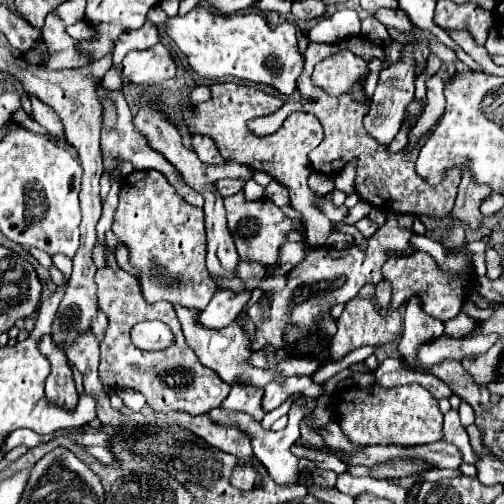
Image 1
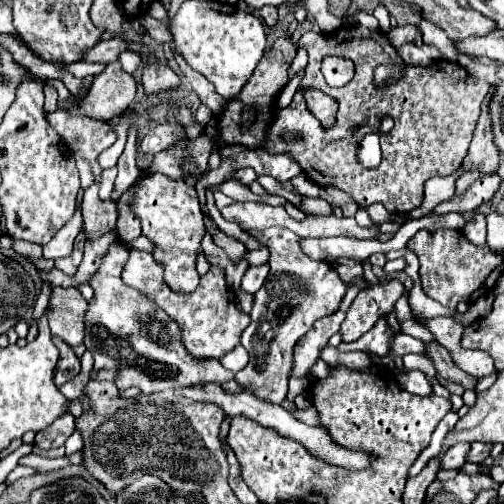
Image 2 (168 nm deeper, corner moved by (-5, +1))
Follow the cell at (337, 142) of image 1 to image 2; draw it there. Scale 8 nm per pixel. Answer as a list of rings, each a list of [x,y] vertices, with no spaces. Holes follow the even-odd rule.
[[[346,25],[336,29],[334,33],[314,33],[308,31],[300,37],[298,47],[308,51],[308,65],[306,65],[306,73],[296,89],[296,95],[292,99],[292,103],[284,109],[276,109],[274,113],[274,121],[268,125],[266,131],[266,143],[264,149],[272,155],[278,153],[286,153],[290,155],[300,167],[302,171],[320,187],[336,187],[340,191],[344,191],[346,195],[350,195],[354,199],[354,203],[358,207],[368,207],[372,203],[382,203],[390,213],[410,213],[412,209],[420,207],[424,201],[424,183],[432,177],[446,177],[452,175],[464,161],[470,141],[472,141],[472,133],[474,133],[474,125],[478,121],[478,113],[480,113],[480,103],[488,93],[488,83],[486,81],[478,81],[472,75],[468,75],[468,71],[464,67],[460,67],[458,63],[450,63],[450,61],[440,61],[428,67],[422,65],[404,65],[402,57],[398,55],[398,51],[390,45],[386,33],[382,29],[366,29],[362,25]],[[326,55],[339,55],[351,59],[355,65],[354,79],[348,81],[344,87],[340,89],[332,89],[324,83],[324,77],[320,73],[320,61]],[[382,63],[396,63],[404,67],[404,77],[386,87],[386,89],[376,89],[372,85],[372,71],[382,65]],[[304,89],[320,89],[326,95],[334,97],[338,101],[338,115],[336,115],[336,123],[332,129],[322,129],[320,121],[308,111],[306,101],[302,97]],[[384,117],[390,117],[394,121],[394,127],[388,133],[380,133],[380,147],[382,147],[382,163],[380,163],[380,173],[374,173],[372,169],[366,169],[364,165],[358,163],[356,151],[360,141],[364,139],[366,133],[372,131],[380,131],[380,123]],[[286,133],[294,133],[296,139],[294,141],[286,141],[284,135]]]

